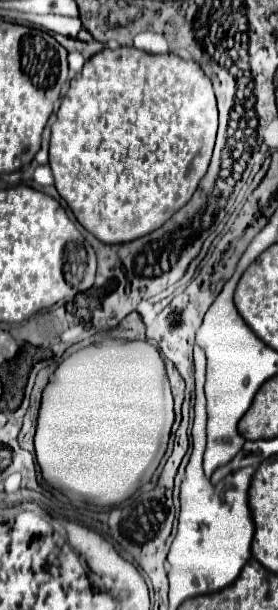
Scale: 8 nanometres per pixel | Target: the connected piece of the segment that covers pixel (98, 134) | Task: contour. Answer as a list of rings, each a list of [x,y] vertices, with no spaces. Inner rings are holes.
[[[118,47],[118,49],[102,49],[100,53],[92,55],[82,71],[76,73],[76,77],[70,81],[70,89],[56,113],[56,121],[52,123],[52,137],[50,137],[50,169],[54,175],[54,185],[60,193],[60,197],[68,203],[80,225],[92,233],[102,243],[128,243],[132,239],[144,237],[146,233],[152,233],[158,229],[164,221],[168,221],[196,191],[200,179],[204,177],[218,129],[218,111],[216,111],[216,99],[210,79],[204,75],[200,65],[196,61],[186,61],[174,53],[164,55],[150,55],[136,47]]]

